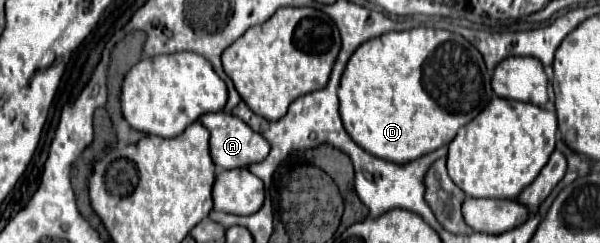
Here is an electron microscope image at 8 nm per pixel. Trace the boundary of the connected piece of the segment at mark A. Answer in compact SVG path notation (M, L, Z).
M216 112L216 114L202 114L198 122L210 132L210 156L218 170L230 170L230 168L244 168L248 164L256 164L268 156L268 142L264 136L248 128L242 120L238 120L232 114Z

